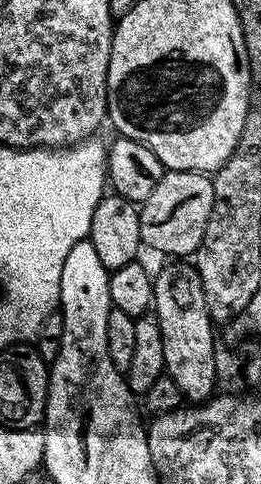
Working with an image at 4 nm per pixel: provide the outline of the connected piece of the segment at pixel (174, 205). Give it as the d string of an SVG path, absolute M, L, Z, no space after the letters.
M166 171L162 180L152 189L152 193L141 204L138 220L140 221L140 233L143 244L151 243L162 251L186 251L195 246L196 237L201 236L207 223L212 218L214 209L215 184L210 184L211 176L201 171Z

